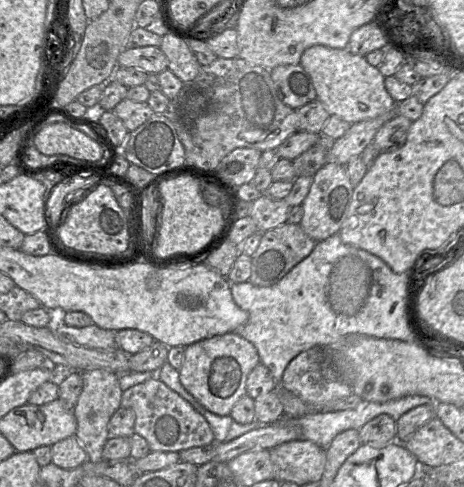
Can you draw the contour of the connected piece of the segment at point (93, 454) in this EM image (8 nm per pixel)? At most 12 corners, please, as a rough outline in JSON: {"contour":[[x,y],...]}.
{"contour":[[80,371],[76,438],[97,463],[121,407],[119,375]]}

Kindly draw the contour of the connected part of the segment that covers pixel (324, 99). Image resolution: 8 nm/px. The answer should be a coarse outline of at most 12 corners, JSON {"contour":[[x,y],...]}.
{"contour":[[306,49],[307,71],[329,115],[350,124],[396,107],[365,56]]}

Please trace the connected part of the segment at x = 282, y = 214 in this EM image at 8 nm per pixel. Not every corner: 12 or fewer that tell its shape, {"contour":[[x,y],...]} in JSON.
{"contour":[[262,194],[250,217],[263,233],[287,223],[285,199]]}

